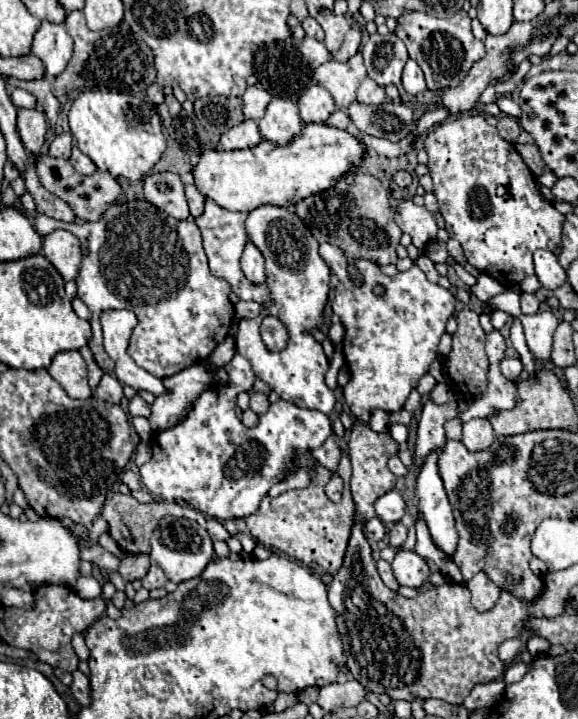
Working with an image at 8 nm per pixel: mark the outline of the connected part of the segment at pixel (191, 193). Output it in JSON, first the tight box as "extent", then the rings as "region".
{"extent":[186,186,204,218],"region":[[[186,186],[186,198],[188,198],[188,206],[190,206],[190,214],[194,218],[198,218],[204,212],[204,196],[196,190],[196,186]]]}

